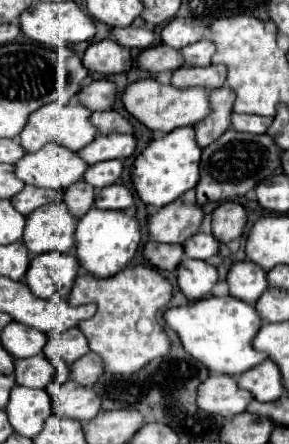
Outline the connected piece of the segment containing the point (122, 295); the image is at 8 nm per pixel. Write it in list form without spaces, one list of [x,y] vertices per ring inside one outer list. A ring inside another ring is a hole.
[[[130,265],[108,279],[96,279],[86,271],[78,273],[68,303],[72,306],[96,303],[96,315],[78,323],[78,329],[86,335],[90,351],[100,355],[104,371],[130,375],[140,371],[146,363],[150,363],[150,359],[162,357],[170,351],[170,341],[162,325],[156,321],[158,311],[166,307],[170,297],[172,285],[154,267]]]

